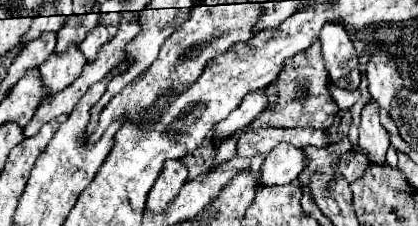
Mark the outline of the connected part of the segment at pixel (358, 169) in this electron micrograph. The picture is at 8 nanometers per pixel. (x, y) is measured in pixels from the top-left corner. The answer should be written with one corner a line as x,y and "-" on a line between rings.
346,151
340,161
338,161
338,169
336,169
336,175
344,177
348,183
360,179
360,175
364,173
364,169
368,167
368,159
356,151

